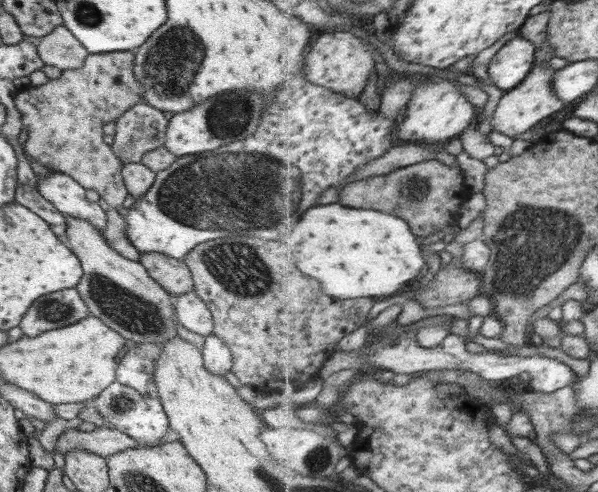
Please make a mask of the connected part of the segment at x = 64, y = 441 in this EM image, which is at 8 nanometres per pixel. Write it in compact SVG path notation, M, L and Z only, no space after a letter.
M100 427L92 432L80 432L74 429L61 433L52 452L57 450L64 455L73 449L85 449L105 459L110 454L137 446L139 446L138 442L130 436L114 429Z

